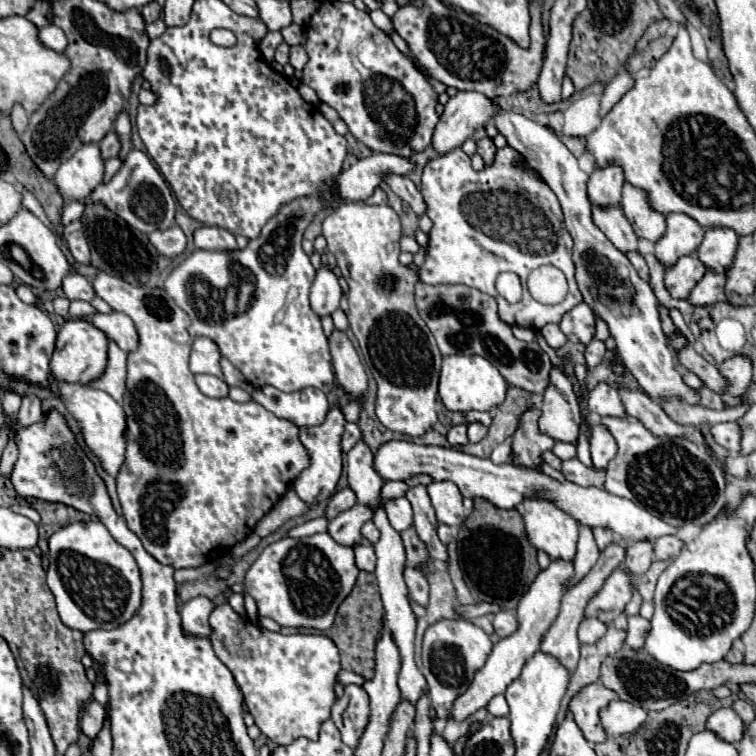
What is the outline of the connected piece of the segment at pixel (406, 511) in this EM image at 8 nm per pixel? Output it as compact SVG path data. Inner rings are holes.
M400 497L400 499L392 499L384 505L386 513L388 513L388 519L390 519L390 525L402 533L406 531L408 527L412 527L414 523L414 515L412 515L412 505L408 503L406 497Z

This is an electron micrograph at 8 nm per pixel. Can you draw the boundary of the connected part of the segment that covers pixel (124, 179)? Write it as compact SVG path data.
M132 149L124 159L120 171L108 183L100 183L90 195L86 195L80 201L102 203L106 209L110 209L112 213L122 217L130 227L142 233L152 233L156 229L168 229L174 225L176 201L174 201L172 189L168 187L166 179L160 175L152 159L140 149Z

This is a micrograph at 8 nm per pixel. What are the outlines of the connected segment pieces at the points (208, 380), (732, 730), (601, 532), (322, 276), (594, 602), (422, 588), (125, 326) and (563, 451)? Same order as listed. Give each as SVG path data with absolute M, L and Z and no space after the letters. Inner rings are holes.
M196 375L198 389L208 397L228 397L228 385L214 375Z
M730 707L718 709L708 719L706 727L710 731L716 731L716 735L720 735L720 739L728 739L730 743L738 743L742 739L742 733L744 733L742 717L734 709L730 709Z
M594 527L592 531L594 531L594 537L596 537L596 543L598 543L600 551L602 551L608 543L614 541L614 533L612 533L610 529L606 529L606 527Z
M320 265L320 269L316 271L316 279L312 283L312 289L310 289L312 309L320 317L332 315L340 305L340 297L342 297L342 287L340 287L338 277L334 275L332 267Z
M618 569L614 571L602 589L590 599L586 607L586 617L598 617L606 625L610 625L632 599L632 573Z
M406 565L404 569L404 581L408 585L410 595L420 603L420 605L428 605L428 581L424 577L424 573L420 573L418 567L414 565Z
M96 313L92 317L92 323L106 333L108 339L116 341L116 345L126 351L126 353L132 353L138 349L138 331L132 323L132 319L128 319L128 315L124 313L110 313L110 315L104 315L104 313Z
M556 441L556 455L562 457L562 461L574 459L576 457L576 445L574 443L564 443L564 441Z

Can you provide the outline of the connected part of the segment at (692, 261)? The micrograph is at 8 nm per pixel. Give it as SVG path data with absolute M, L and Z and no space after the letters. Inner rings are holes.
M684 255L672 267L666 269L664 283L670 291L670 295L680 299L680 297L690 295L690 291L702 279L704 273L706 273L706 267L704 267L704 263L700 263L700 259L696 255Z

